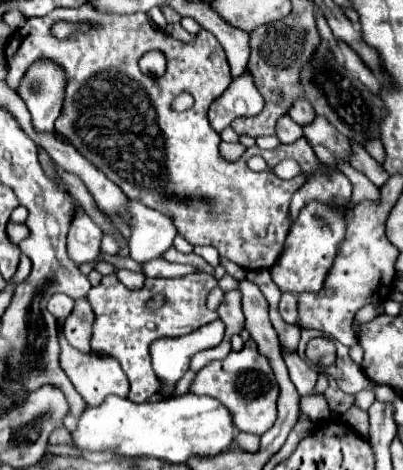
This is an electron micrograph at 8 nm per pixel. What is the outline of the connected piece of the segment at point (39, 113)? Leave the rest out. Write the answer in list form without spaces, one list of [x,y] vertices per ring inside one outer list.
[[[34,63],[20,85],[20,97],[32,113],[32,127],[38,133],[52,133],[64,101],[64,75],[54,63]]]

